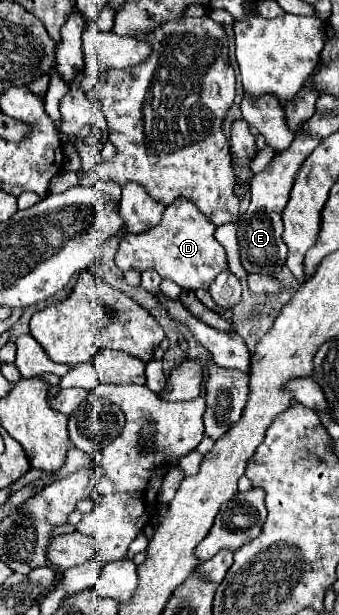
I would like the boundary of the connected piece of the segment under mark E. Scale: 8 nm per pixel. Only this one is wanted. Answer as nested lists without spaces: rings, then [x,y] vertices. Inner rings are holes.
[[[297,135],[289,149],[275,155],[273,161],[251,179],[251,205],[245,211],[243,219],[237,223],[237,239],[239,239],[239,259],[247,273],[259,273],[259,275],[275,275],[283,265],[287,257],[287,245],[281,239],[283,233],[283,221],[281,213],[289,201],[289,191],[295,181],[295,173],[303,165],[305,157],[311,155],[311,151],[321,143],[319,137],[305,137]]]

